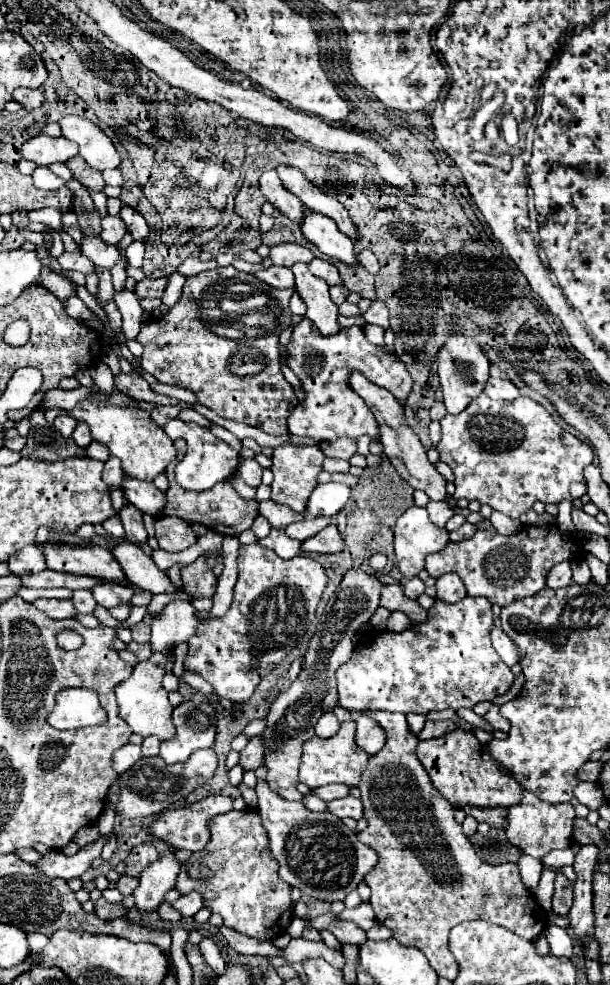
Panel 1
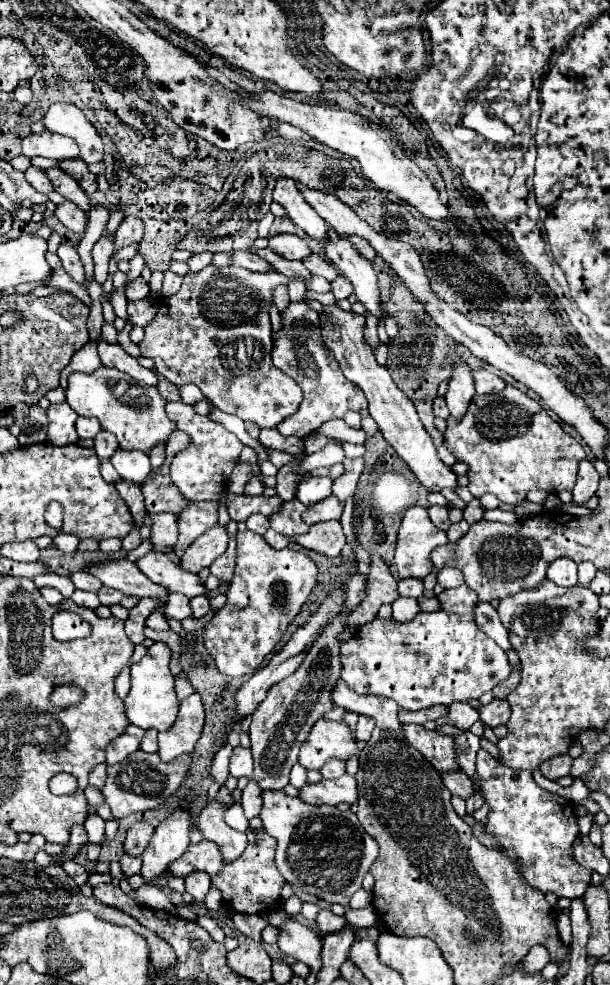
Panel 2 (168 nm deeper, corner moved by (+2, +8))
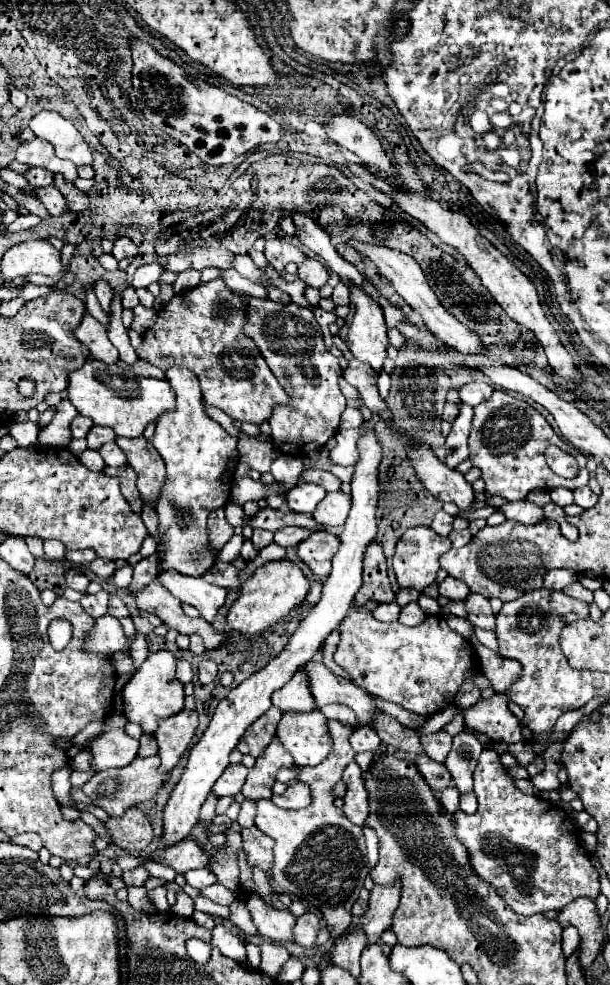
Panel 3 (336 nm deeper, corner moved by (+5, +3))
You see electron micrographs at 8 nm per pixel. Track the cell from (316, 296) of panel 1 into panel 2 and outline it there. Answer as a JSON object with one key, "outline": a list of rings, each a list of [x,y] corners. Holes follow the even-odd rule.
{"outline":[[[336,304],[324,306],[324,312],[320,314],[320,334],[324,340],[324,346],[334,354],[338,360],[344,376],[358,384],[362,392],[366,394],[368,400],[368,410],[374,422],[378,424],[384,440],[396,450],[396,454],[410,466],[414,476],[422,482],[422,486],[428,492],[440,492],[442,488],[456,488],[456,474],[452,472],[450,466],[446,466],[438,454],[436,446],[432,444],[430,434],[424,430],[416,408],[408,400],[408,396],[394,384],[392,376],[388,374],[386,366],[380,366],[374,358],[372,346],[366,344],[362,336],[362,326],[364,326],[364,316],[362,314],[352,314],[344,312]]]}

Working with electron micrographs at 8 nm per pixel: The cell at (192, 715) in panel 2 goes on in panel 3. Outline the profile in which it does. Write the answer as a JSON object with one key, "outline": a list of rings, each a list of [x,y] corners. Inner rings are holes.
{"outline":[[[179,711],[173,717],[161,719],[159,729],[155,733],[159,743],[159,757],[161,773],[169,773],[181,759],[181,755],[187,751],[193,735],[197,729],[197,711]]]}

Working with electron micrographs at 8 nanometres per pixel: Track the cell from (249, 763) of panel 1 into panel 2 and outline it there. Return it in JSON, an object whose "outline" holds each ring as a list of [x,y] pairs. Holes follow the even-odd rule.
{"outline":[[[236,746],[230,758],[230,774],[234,778],[252,778],[252,752],[250,748],[244,746]]]}

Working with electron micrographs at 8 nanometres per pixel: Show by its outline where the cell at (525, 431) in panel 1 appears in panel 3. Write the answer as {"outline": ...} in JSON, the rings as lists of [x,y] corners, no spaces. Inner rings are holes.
{"outline":[[[495,391],[485,403],[475,407],[471,435],[469,435],[469,449],[471,449],[469,459],[473,467],[481,469],[481,479],[487,485],[485,493],[505,497],[507,501],[521,501],[527,497],[529,491],[535,491],[535,489],[551,491],[555,487],[567,487],[573,491],[589,483],[589,471],[585,467],[587,457],[575,447],[571,447],[567,441],[563,441],[535,407],[531,407],[527,401],[517,399],[515,395],[509,395],[505,391]],[[549,445],[569,449],[569,453],[579,463],[577,479],[563,479],[549,469],[543,457],[543,451]]]}

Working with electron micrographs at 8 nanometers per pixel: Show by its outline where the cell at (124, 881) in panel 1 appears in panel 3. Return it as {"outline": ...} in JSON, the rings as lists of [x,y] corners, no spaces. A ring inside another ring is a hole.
{"outline":[[[137,867],[133,871],[125,871],[123,873],[123,881],[127,885],[135,885],[135,887],[143,887],[145,881],[149,879],[149,871],[145,867]]]}

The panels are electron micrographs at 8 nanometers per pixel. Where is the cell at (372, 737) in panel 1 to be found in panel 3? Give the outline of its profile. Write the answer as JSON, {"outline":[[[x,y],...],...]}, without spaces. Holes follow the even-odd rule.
{"outline":[[[357,727],[357,731],[353,731],[349,741],[351,741],[351,747],[355,749],[355,753],[373,751],[381,745],[381,739],[377,739],[377,733],[371,727]]]}

